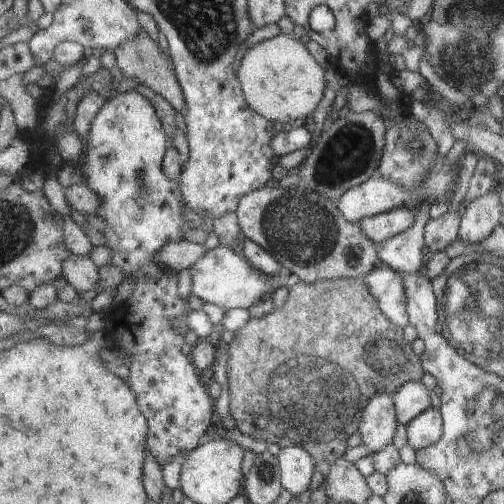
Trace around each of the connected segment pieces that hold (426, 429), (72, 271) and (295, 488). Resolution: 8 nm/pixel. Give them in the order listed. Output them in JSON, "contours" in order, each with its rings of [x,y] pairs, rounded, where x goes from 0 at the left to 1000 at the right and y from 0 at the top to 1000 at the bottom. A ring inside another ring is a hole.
{"contours":[[[[849,810],[808,843],[808,877],[829,895],[867,881],[879,865],[879,831],[873,812]]],[[[143,504],[143,510],[127,524],[125,536],[127,558],[151,577],[190,577],[187,565],[198,560],[198,532],[177,508]]],[[[560,887],[550,905],[558,964],[577,984],[593,984],[613,968],[625,935],[625,913],[601,887]]]]}

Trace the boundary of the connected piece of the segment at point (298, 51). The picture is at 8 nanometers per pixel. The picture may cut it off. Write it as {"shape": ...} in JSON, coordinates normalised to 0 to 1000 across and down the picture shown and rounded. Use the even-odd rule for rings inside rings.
{"shape":[[[560,67],[506,85],[504,95],[496,95],[480,111],[468,147],[500,220],[522,228],[530,238],[567,248],[583,238],[607,236],[613,226],[621,226],[647,175],[643,139],[597,79]]]}

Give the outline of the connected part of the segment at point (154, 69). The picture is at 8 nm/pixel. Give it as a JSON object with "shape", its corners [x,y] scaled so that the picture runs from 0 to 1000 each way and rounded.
{"shape":[[[286,58],[282,67],[238,91],[226,105],[234,131],[250,155],[270,155],[282,169],[298,171],[308,183],[325,190],[361,228],[373,226],[373,198],[351,155],[351,143],[345,143],[347,123],[337,119],[337,111],[317,95],[315,83],[298,71],[294,60]]]}

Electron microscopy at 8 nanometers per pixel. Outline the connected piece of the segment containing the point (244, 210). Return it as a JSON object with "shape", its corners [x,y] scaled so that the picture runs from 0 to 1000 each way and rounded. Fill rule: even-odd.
{"shape":[[[603,367],[500,377],[474,401],[466,425],[484,470],[524,492],[560,528],[562,540],[591,548],[593,558],[605,563],[671,552],[718,554],[760,520],[742,482],[718,464],[710,442],[687,438],[665,401],[655,401],[641,385],[607,377]]]}

